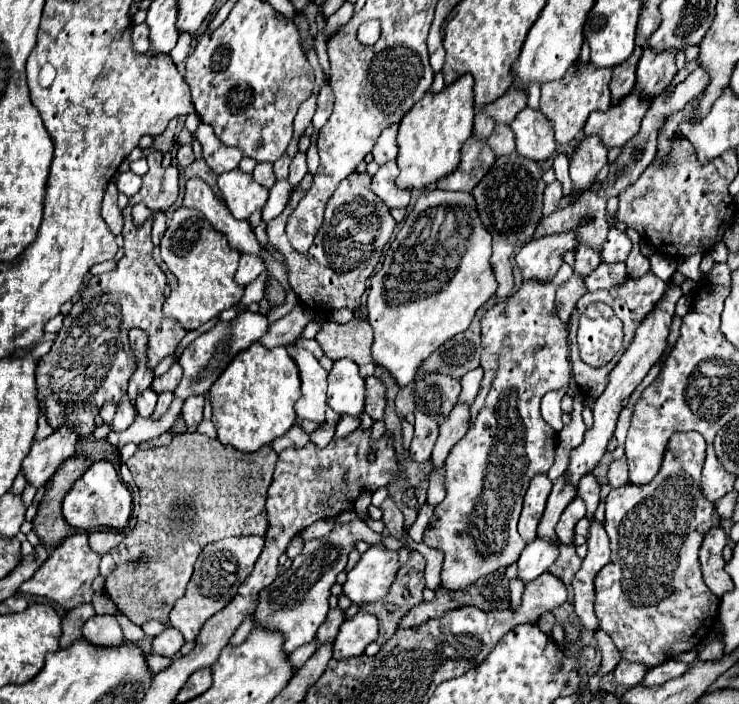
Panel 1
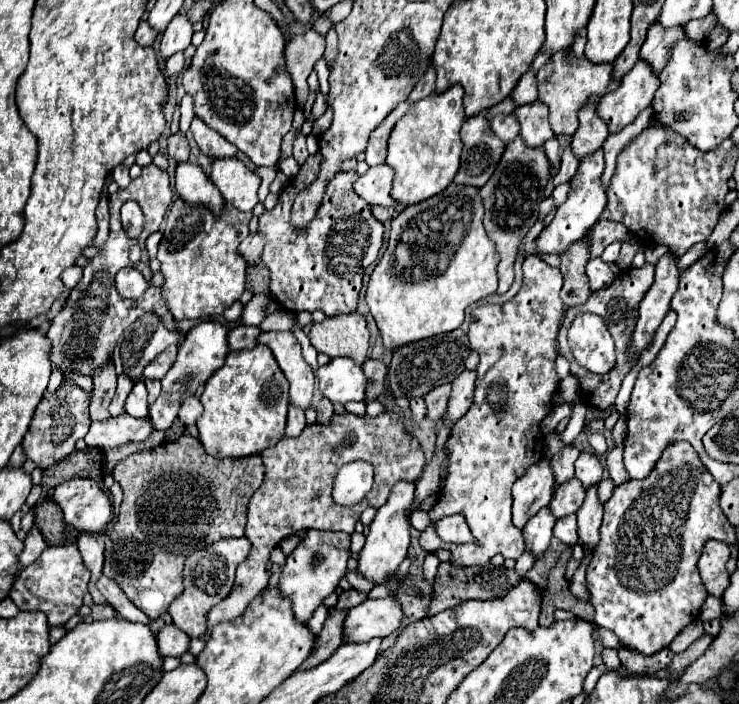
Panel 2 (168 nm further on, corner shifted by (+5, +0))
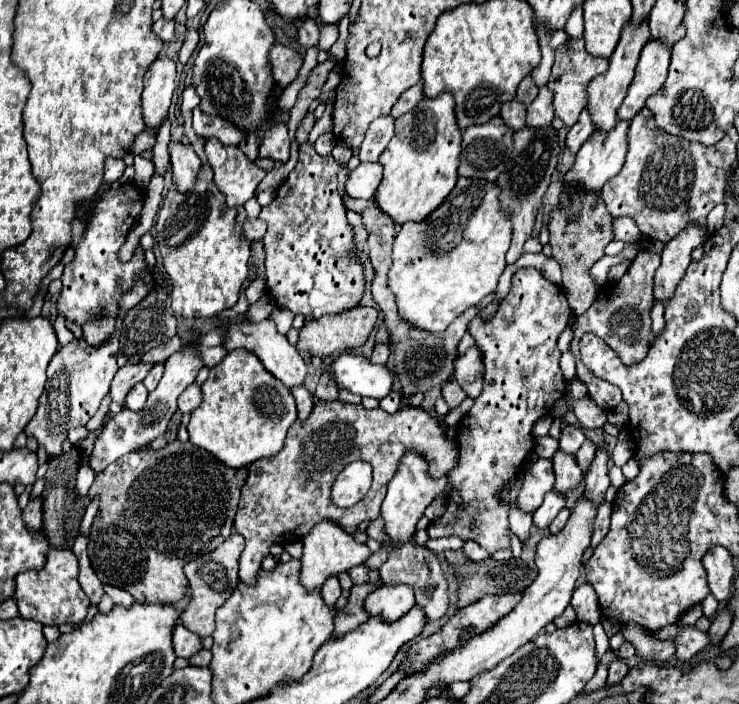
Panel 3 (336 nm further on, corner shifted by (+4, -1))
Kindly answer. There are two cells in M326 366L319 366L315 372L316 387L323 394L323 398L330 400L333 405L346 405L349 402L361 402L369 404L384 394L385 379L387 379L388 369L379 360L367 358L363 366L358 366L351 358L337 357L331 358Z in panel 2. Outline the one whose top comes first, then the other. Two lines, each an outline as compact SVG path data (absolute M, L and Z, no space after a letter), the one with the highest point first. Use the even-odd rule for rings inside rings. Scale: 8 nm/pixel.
M331 358L315 372L316 387L333 405L364 401L367 376L351 358Z
M367 358L362 366L365 376L367 376L367 389L365 390L365 397L363 403L369 404L384 394L385 379L387 379L388 369L386 365L379 360L372 360Z

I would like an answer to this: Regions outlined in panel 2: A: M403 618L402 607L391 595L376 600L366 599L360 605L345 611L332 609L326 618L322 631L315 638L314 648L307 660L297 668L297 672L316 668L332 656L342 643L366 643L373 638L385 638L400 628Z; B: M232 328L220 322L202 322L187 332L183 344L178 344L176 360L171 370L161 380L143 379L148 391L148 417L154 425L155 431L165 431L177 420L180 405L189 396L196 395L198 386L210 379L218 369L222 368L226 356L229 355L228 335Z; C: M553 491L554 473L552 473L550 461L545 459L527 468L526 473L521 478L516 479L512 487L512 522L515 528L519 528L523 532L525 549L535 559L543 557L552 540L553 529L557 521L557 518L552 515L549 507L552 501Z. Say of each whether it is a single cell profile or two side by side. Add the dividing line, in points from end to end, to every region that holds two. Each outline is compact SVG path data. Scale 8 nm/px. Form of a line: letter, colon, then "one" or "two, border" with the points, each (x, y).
A: two, border (347, 611), (342, 622), (341, 637), (343, 642)
B: two, border (161, 380), (160, 393), (149, 405)
C: two, border (548, 507), (542, 507), (523, 526), (521, 531)

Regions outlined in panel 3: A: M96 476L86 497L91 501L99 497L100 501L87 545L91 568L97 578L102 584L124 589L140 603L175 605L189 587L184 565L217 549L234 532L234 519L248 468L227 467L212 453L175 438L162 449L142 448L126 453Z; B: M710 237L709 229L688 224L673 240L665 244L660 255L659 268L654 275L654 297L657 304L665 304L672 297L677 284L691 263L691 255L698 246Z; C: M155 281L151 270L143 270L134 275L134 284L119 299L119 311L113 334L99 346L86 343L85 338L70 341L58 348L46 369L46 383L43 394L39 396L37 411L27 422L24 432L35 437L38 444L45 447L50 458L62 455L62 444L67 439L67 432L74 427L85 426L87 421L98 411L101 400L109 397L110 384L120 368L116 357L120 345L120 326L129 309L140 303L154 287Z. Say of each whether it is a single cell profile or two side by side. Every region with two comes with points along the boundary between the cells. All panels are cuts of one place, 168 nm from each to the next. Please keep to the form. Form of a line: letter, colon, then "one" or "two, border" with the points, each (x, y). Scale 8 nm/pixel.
A: one
B: one
C: one

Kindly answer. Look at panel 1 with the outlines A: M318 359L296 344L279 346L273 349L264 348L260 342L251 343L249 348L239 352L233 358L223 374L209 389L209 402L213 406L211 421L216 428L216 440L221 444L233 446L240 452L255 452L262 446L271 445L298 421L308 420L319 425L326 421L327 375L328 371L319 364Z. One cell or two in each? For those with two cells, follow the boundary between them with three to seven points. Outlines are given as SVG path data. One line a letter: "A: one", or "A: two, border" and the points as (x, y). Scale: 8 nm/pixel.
A: two, border (284, 346), (295, 364), (299, 378), (299, 396), (293, 404), (298, 420)

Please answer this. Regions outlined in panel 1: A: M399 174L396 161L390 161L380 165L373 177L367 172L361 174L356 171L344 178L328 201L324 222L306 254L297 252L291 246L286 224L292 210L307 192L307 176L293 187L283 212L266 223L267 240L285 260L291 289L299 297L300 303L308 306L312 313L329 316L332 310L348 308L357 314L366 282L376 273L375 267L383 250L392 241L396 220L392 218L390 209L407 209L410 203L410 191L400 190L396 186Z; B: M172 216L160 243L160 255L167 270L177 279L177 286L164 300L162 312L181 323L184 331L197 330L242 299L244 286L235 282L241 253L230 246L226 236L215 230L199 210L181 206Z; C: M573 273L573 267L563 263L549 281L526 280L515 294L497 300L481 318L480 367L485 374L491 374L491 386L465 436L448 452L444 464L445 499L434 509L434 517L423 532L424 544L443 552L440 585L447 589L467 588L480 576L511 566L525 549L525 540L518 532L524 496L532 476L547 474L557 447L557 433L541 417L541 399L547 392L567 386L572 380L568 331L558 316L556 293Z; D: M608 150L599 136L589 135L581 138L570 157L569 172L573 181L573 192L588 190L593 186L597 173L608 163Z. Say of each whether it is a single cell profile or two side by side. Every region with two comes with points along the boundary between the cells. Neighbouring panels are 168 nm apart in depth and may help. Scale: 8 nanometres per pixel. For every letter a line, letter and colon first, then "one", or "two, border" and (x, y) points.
A: two, border (372, 177), (370, 189), (389, 209)
B: one
C: one
D: one

